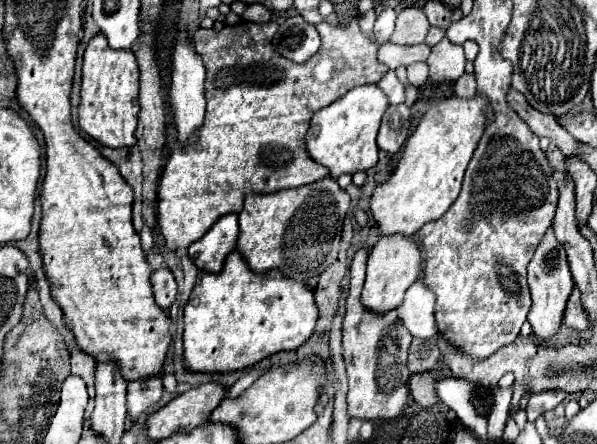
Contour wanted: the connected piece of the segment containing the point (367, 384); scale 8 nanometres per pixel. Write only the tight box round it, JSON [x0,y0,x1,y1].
[344,250,412,420]

